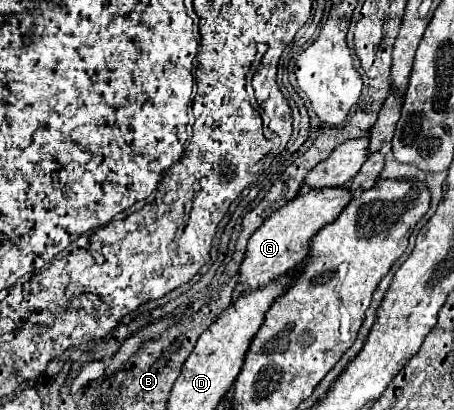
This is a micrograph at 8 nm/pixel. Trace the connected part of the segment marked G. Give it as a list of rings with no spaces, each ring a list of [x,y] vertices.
[[[341,187],[313,189],[305,195],[297,195],[295,199],[291,199],[291,203],[283,205],[269,219],[265,219],[263,225],[249,237],[245,257],[239,265],[237,285],[241,287],[241,293],[256,290],[262,287],[263,283],[269,283],[271,279],[279,279],[279,275],[285,275],[297,263],[301,263],[307,257],[311,237],[321,227],[335,221],[343,207],[349,203],[349,199],[351,193]]]

